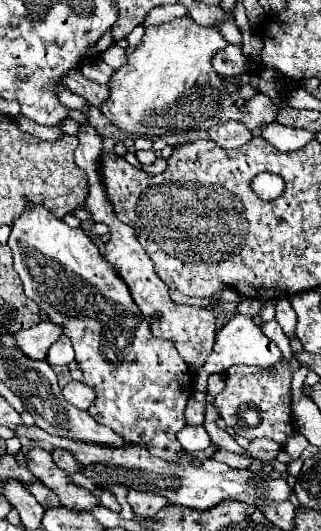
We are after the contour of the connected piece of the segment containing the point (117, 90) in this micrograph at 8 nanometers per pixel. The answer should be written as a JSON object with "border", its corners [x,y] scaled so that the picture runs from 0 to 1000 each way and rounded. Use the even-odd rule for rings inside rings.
{"border":[[[548,34],[523,45],[486,49],[486,53],[455,53],[455,64],[442,72],[442,83],[430,83],[405,105],[399,117],[355,136],[355,143],[336,154],[343,181],[318,196],[324,218],[380,249],[505,249],[505,252],[561,252],[586,245],[648,245],[685,226],[748,226],[785,245],[804,234],[822,230],[854,230],[866,203],[854,203],[847,188],[822,177],[798,177],[773,196],[766,196],[766,215],[754,215],[735,196],[717,188],[692,162],[692,147],[673,139],[660,128],[660,105],[704,87],[704,75],[679,64],[667,53],[629,53],[617,49],[598,34]]]}

